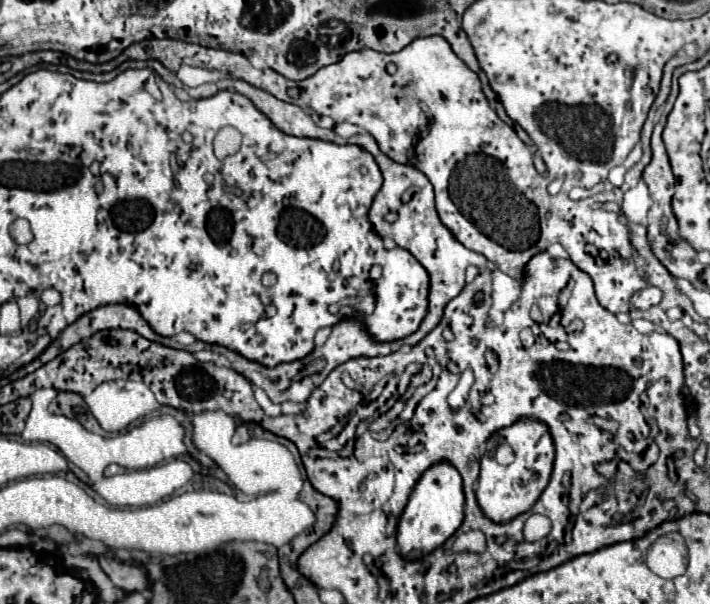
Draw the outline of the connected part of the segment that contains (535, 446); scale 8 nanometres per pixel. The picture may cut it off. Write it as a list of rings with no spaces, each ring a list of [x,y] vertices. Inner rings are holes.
[[[520,419],[514,425],[500,429],[496,433],[496,439],[506,441],[512,447],[516,459],[510,465],[500,465],[492,457],[492,449],[482,457],[480,477],[476,485],[476,501],[490,521],[506,523],[532,509],[536,499],[546,489],[554,463],[554,443],[550,439],[550,433],[546,431],[546,425],[538,423],[536,419]]]

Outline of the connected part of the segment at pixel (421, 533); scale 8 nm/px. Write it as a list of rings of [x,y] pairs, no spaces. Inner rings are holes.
[[[438,463],[430,467],[416,483],[410,501],[398,521],[396,541],[400,555],[408,557],[410,551],[420,551],[422,555],[432,553],[456,533],[462,519],[464,519],[464,491],[460,473],[448,463]]]

